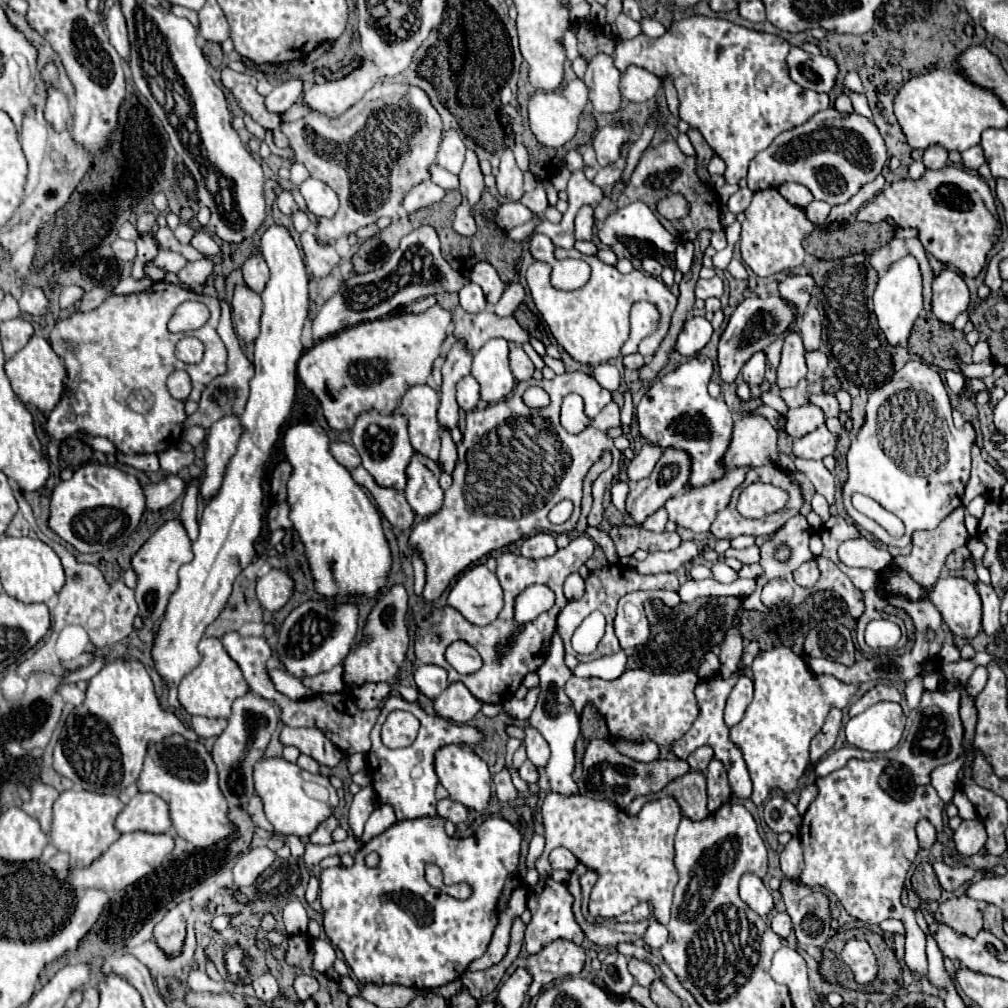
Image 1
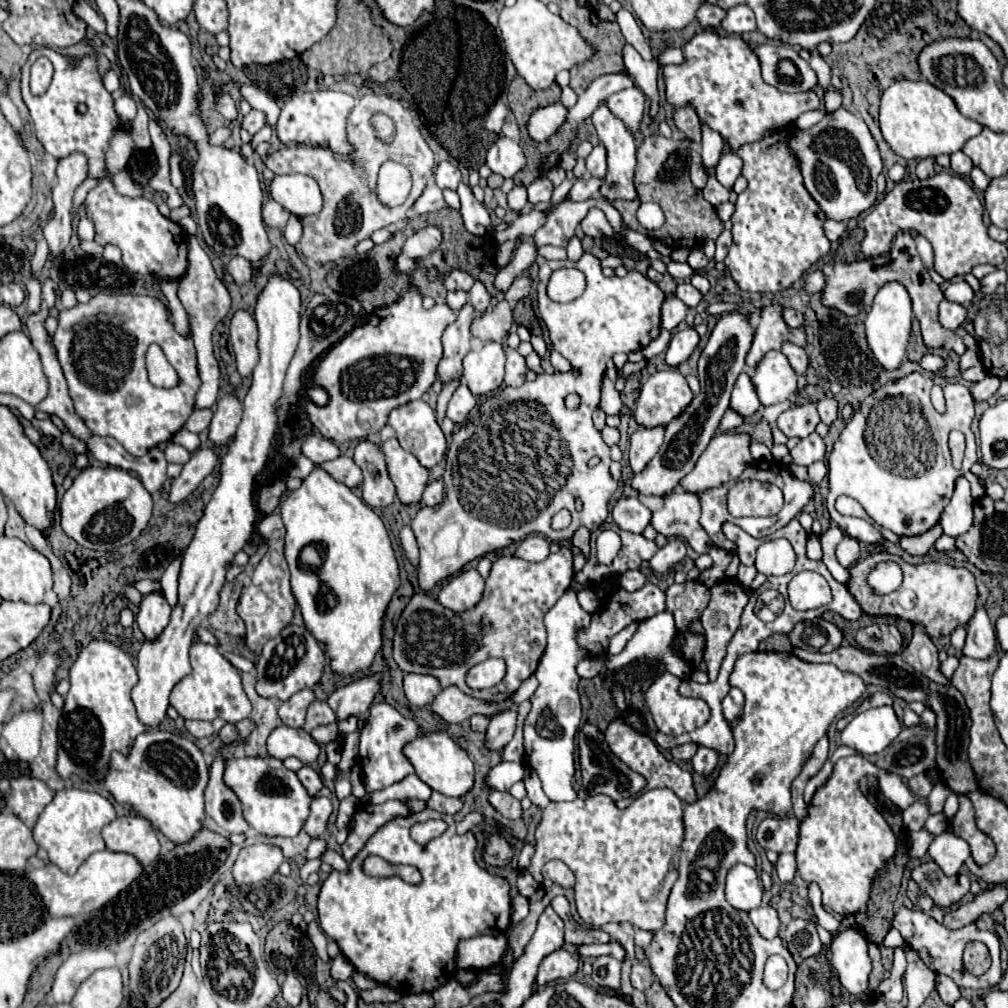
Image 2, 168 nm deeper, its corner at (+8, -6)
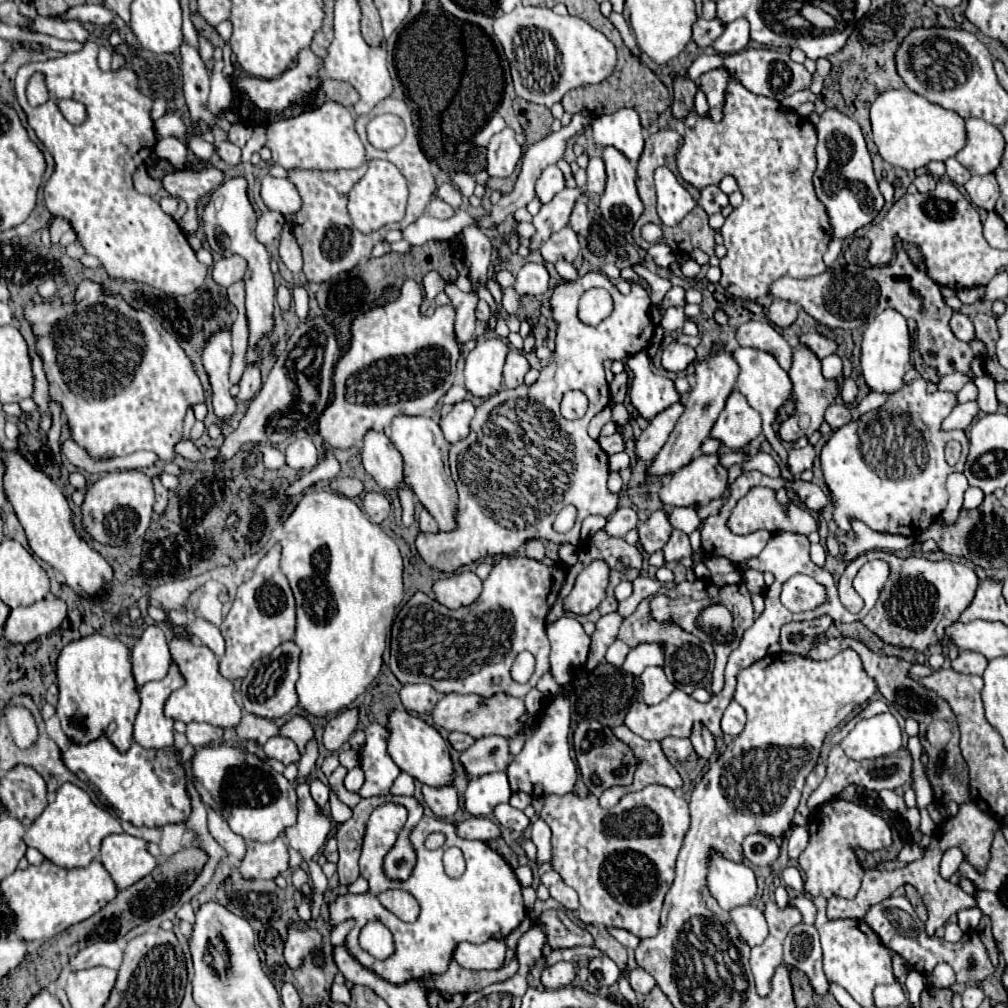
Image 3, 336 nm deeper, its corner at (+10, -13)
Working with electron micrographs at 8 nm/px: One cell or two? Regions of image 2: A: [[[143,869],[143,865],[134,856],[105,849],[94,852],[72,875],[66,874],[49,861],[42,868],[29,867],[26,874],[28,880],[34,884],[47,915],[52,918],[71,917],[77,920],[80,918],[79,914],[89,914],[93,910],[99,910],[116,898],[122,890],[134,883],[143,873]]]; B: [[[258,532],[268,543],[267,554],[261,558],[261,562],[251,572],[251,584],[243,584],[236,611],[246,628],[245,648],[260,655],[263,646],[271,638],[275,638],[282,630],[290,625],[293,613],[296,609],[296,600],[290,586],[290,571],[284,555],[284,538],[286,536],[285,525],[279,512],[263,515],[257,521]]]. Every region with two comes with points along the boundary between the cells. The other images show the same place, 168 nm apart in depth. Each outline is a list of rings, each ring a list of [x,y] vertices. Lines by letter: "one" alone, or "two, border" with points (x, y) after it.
A: one
B: one

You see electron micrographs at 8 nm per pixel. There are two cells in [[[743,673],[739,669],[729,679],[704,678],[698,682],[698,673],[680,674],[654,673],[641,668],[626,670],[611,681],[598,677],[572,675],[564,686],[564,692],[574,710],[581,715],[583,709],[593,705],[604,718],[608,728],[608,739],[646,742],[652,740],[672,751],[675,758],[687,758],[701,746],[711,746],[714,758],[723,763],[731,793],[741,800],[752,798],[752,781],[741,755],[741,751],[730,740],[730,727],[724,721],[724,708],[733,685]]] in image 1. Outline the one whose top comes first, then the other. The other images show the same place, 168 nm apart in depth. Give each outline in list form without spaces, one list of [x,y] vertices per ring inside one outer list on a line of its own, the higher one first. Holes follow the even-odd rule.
[[[637,667],[633,670],[626,668],[621,676],[611,681],[572,675],[564,686],[564,692],[578,715],[588,705],[597,709],[606,722],[608,739],[636,743],[652,740],[665,750],[672,751],[673,744],[683,738],[698,717],[694,694],[698,683],[698,673],[691,671],[680,674],[654,673]]]
[[[739,669],[729,679],[717,678],[704,678],[702,682],[695,687],[694,694],[697,700],[697,707],[699,710],[697,719],[693,722],[693,725],[685,733],[683,738],[680,738],[673,744],[672,753],[675,758],[687,761],[687,758],[699,749],[701,746],[711,746],[714,750],[714,758],[723,763],[723,766],[727,769],[727,776],[729,787],[731,787],[731,793],[741,800],[747,800],[752,798],[752,781],[749,776],[749,771],[741,755],[741,751],[734,742],[730,740],[730,727],[728,727],[724,721],[724,708],[726,705],[727,697],[729,696],[733,685],[738,680],[739,675],[743,673],[742,669]]]

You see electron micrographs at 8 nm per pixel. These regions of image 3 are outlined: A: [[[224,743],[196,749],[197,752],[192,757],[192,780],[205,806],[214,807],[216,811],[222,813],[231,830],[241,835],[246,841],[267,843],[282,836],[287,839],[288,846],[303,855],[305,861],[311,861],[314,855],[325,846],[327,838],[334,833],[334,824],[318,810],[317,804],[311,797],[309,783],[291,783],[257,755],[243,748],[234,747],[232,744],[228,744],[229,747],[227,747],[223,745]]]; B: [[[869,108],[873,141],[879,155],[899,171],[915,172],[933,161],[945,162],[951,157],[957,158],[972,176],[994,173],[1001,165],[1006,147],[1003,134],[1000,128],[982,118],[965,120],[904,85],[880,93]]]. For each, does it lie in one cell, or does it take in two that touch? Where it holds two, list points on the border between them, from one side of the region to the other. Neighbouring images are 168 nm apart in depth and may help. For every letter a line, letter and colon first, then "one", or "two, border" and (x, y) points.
A: two, border (295, 784), (294, 788), (297, 798), (296, 822), (285, 831), (285, 836)
B: two, border (966, 120), (966, 143), (955, 156)

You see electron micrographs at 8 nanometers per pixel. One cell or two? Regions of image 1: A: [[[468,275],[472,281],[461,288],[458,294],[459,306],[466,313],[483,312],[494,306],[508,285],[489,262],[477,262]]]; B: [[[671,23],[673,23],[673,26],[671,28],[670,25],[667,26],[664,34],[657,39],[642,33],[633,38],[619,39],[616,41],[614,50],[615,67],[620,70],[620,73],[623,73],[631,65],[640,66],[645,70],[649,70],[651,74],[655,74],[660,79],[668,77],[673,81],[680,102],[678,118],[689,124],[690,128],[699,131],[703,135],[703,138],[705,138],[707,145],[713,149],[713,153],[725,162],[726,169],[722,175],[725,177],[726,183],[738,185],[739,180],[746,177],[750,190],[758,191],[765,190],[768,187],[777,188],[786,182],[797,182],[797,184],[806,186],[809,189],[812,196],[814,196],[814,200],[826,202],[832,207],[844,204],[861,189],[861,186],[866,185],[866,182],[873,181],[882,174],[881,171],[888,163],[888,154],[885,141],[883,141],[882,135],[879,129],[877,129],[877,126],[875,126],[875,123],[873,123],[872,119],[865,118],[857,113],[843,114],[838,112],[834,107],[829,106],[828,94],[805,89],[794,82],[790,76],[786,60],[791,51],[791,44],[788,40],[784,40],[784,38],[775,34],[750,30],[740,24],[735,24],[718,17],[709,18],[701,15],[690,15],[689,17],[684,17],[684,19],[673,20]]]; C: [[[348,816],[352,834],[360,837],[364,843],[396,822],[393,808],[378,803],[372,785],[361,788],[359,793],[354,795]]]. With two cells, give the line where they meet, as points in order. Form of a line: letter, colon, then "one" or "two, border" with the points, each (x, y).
A: two, border (471, 281), (482, 289), (483, 297), (489, 306)
B: two, border (829, 107), (817, 111), (803, 123), (783, 131), (749, 162), (746, 177)
C: two, border (379, 804), (368, 815), (361, 836)

